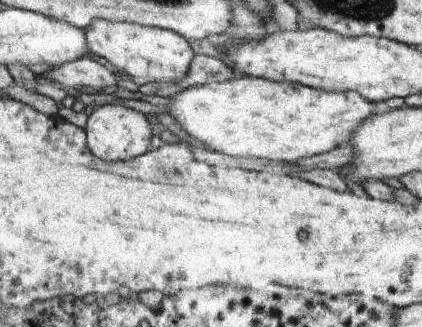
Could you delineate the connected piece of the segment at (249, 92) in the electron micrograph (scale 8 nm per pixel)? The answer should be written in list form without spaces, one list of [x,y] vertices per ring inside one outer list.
[[[245,75],[189,88],[176,95],[168,108],[181,128],[209,150],[289,163],[347,144],[362,122],[384,109],[381,103],[366,100],[355,90],[328,92]]]

